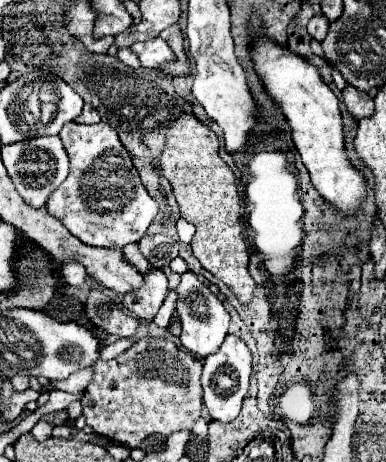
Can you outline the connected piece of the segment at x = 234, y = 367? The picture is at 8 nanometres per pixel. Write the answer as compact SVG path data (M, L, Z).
M228 334L222 342L220 350L204 358L204 370L202 370L202 388L204 388L204 404L212 416L212 420L218 422L232 422L242 406L242 400L248 390L252 374L252 354L244 340L240 340L234 334Z

